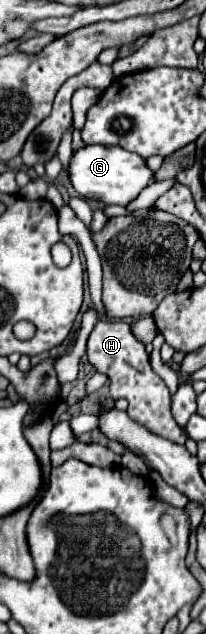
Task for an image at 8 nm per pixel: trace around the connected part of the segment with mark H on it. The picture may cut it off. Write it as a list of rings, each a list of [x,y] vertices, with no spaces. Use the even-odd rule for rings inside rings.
[[[102,319],[96,323],[94,331],[90,333],[88,339],[88,349],[86,349],[88,361],[96,367],[96,371],[106,373],[110,377],[110,395],[112,399],[128,399],[128,415],[142,423],[146,429],[150,429],[156,435],[162,435],[164,439],[170,439],[174,443],[184,445],[188,435],[178,423],[174,421],[170,413],[170,391],[166,383],[152,371],[148,353],[144,345],[132,335],[130,325],[124,321],[108,321]]]

